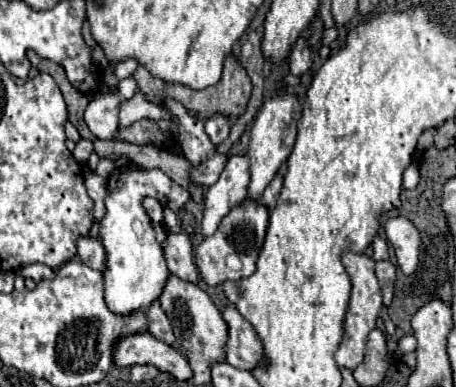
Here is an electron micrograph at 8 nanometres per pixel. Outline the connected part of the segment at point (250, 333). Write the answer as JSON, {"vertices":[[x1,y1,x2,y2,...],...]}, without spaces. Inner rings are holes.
{"vertices":[[231,305,223,307,221,313,229,329,225,343,225,363,251,371,253,365,263,361,263,345,255,329]]}

